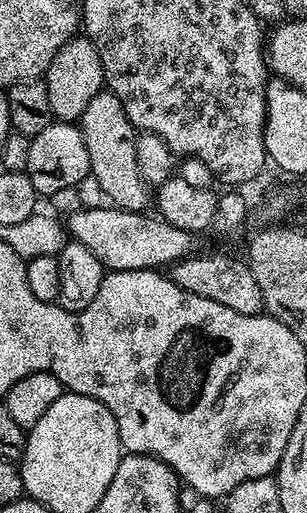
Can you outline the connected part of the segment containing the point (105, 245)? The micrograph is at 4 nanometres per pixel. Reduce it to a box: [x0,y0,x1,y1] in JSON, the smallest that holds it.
[66,205,193,271]

